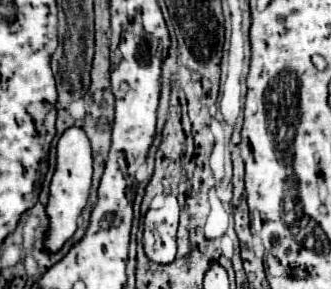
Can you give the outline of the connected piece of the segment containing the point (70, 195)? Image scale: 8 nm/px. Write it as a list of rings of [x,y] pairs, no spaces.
[[[70,127],[64,131],[64,135],[58,141],[58,163],[56,171],[50,183],[50,201],[48,201],[48,217],[50,217],[50,229],[46,233],[44,247],[50,253],[56,253],[62,249],[62,245],[74,235],[76,231],[76,217],[84,209],[88,201],[92,181],[92,153],[90,153],[90,141],[86,133],[80,127]]]

